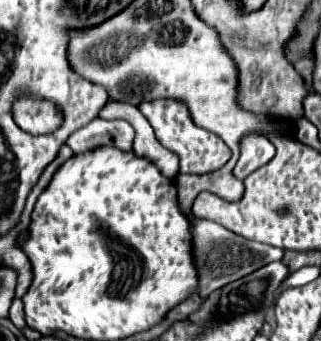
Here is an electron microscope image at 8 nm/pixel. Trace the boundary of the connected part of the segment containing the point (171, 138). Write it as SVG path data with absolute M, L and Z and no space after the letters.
M152 100L152 102L144 102L138 106L140 112L148 118L148 122L152 124L158 140L172 152L176 152L180 156L180 172L186 174L206 174L212 170L222 168L228 160L230 160L230 150L226 148L226 144L212 132L198 128L196 124L192 124L190 112L182 102L176 100Z

